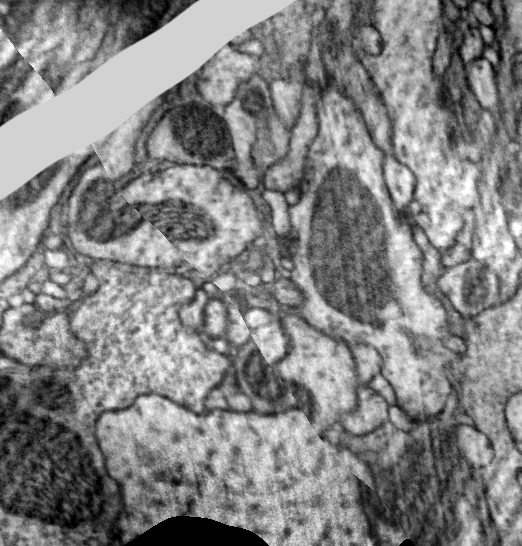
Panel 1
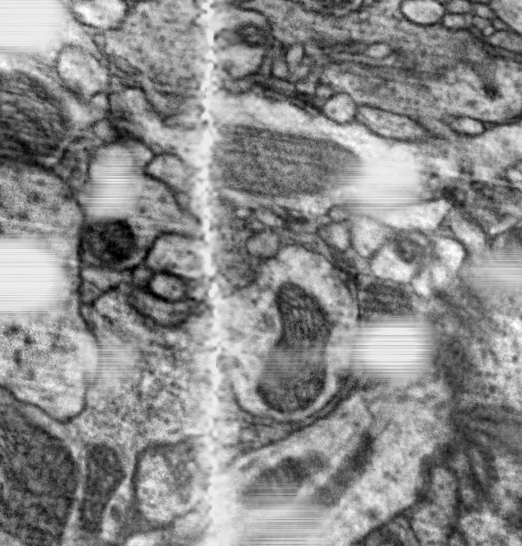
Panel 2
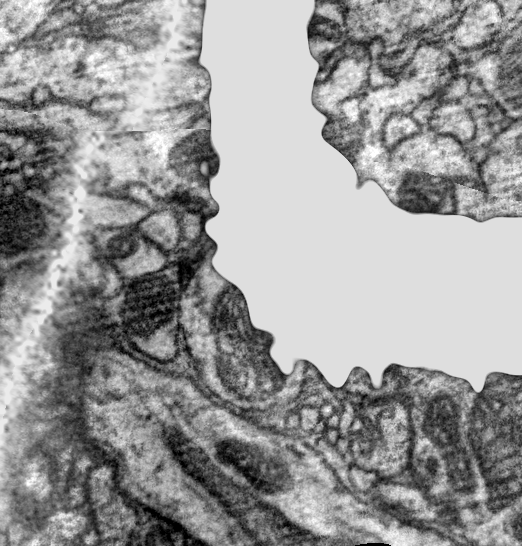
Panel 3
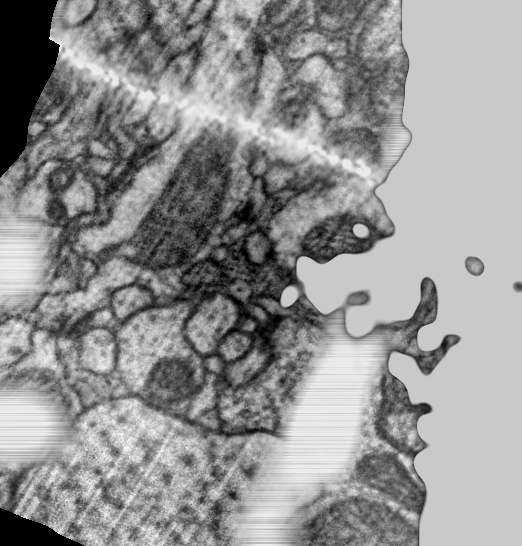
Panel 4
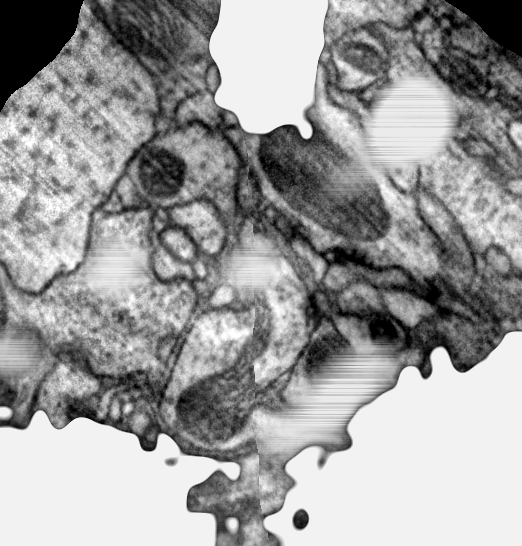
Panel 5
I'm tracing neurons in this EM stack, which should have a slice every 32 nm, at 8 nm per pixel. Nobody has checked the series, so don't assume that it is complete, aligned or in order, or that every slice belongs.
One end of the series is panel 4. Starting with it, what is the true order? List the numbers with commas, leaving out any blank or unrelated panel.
4, 2, 3, 5, 1

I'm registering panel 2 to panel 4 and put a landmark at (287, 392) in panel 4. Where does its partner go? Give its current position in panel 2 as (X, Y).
(143, 352)

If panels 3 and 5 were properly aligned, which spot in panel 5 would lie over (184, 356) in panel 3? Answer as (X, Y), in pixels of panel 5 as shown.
(271, 391)

